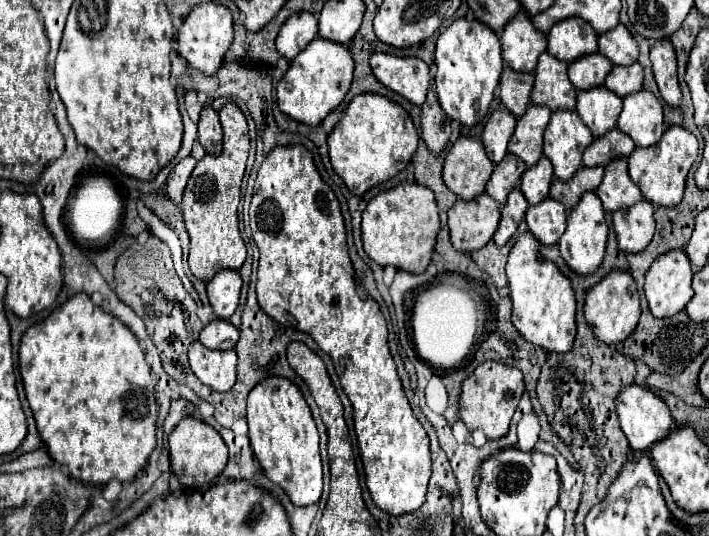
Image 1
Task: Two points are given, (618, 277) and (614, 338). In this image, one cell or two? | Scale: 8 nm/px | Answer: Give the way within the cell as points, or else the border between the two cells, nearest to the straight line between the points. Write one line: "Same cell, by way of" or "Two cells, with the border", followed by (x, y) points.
Same cell, by way of (608, 332)

